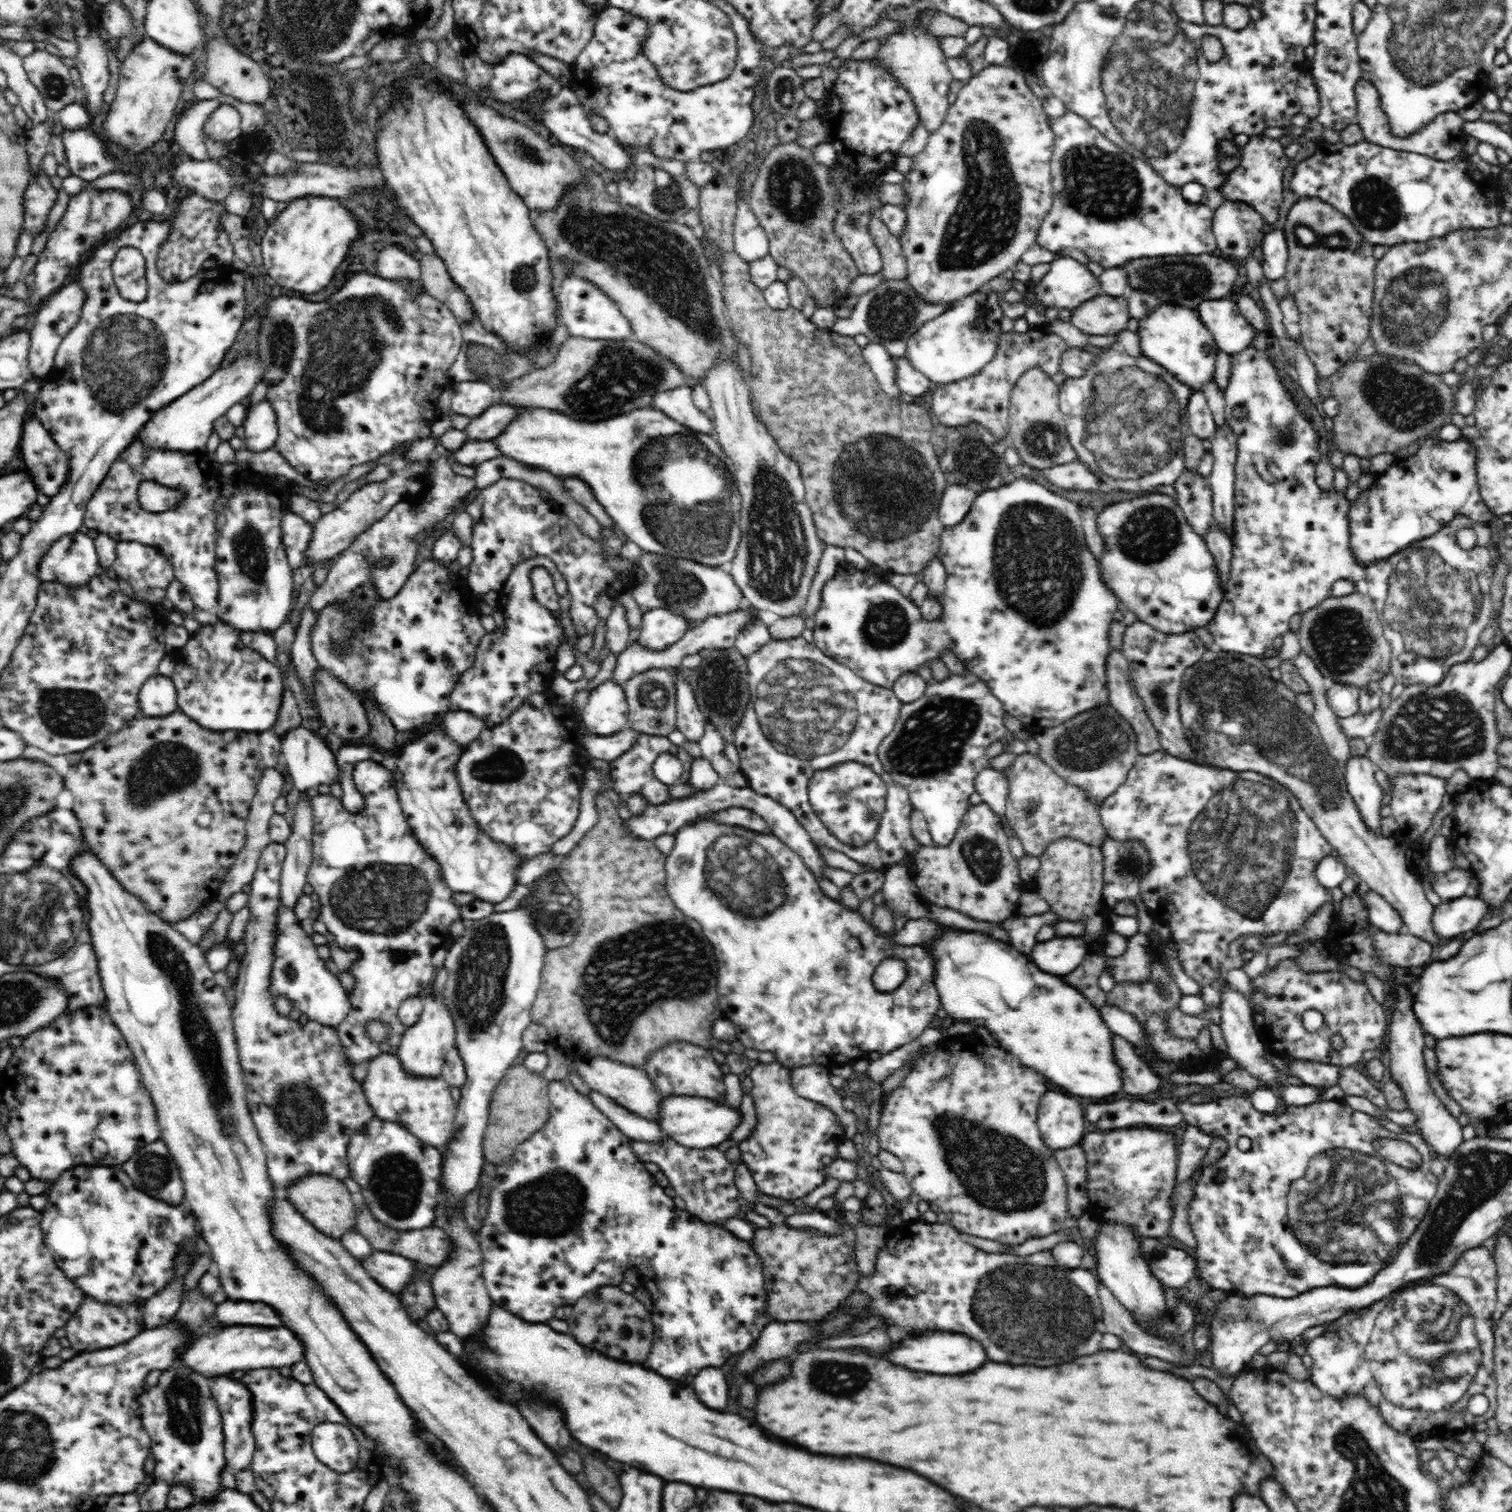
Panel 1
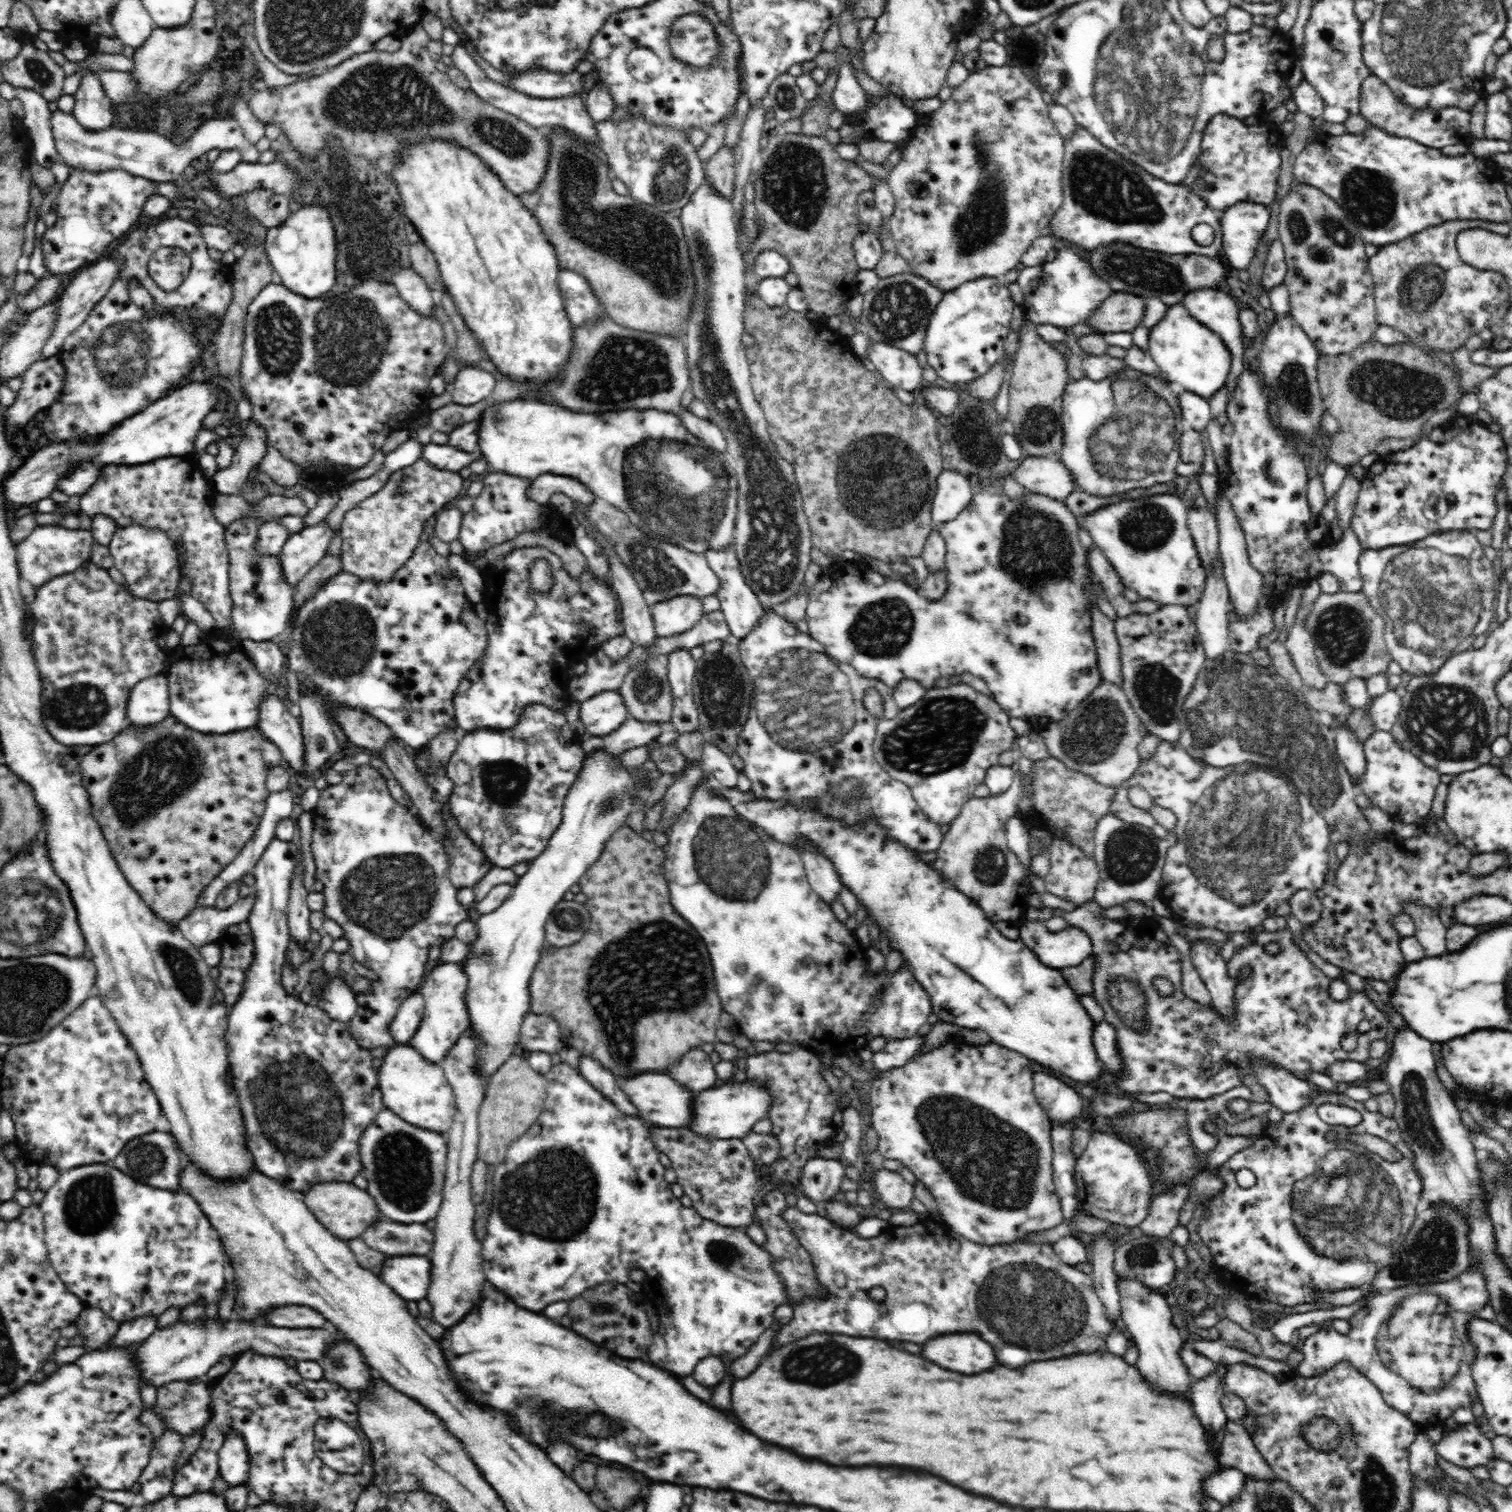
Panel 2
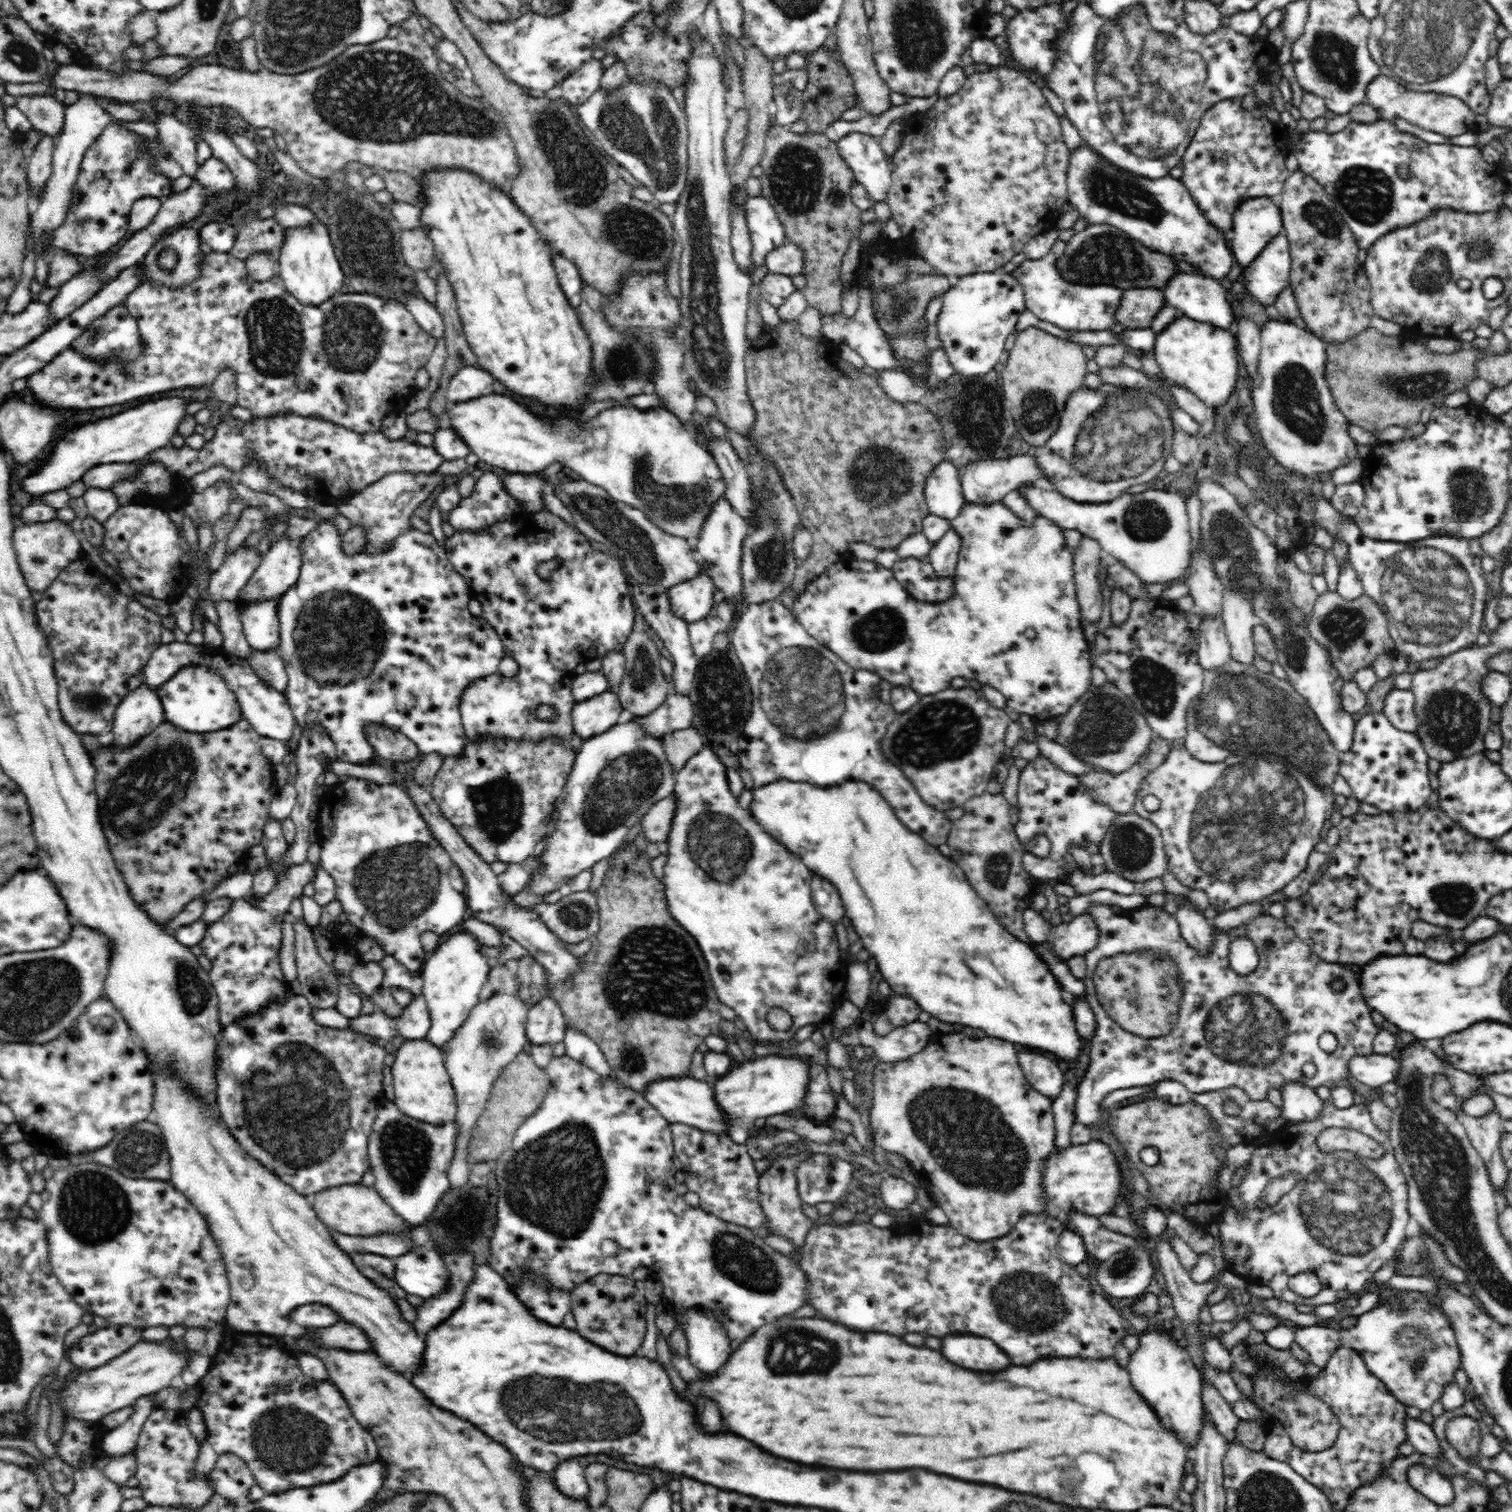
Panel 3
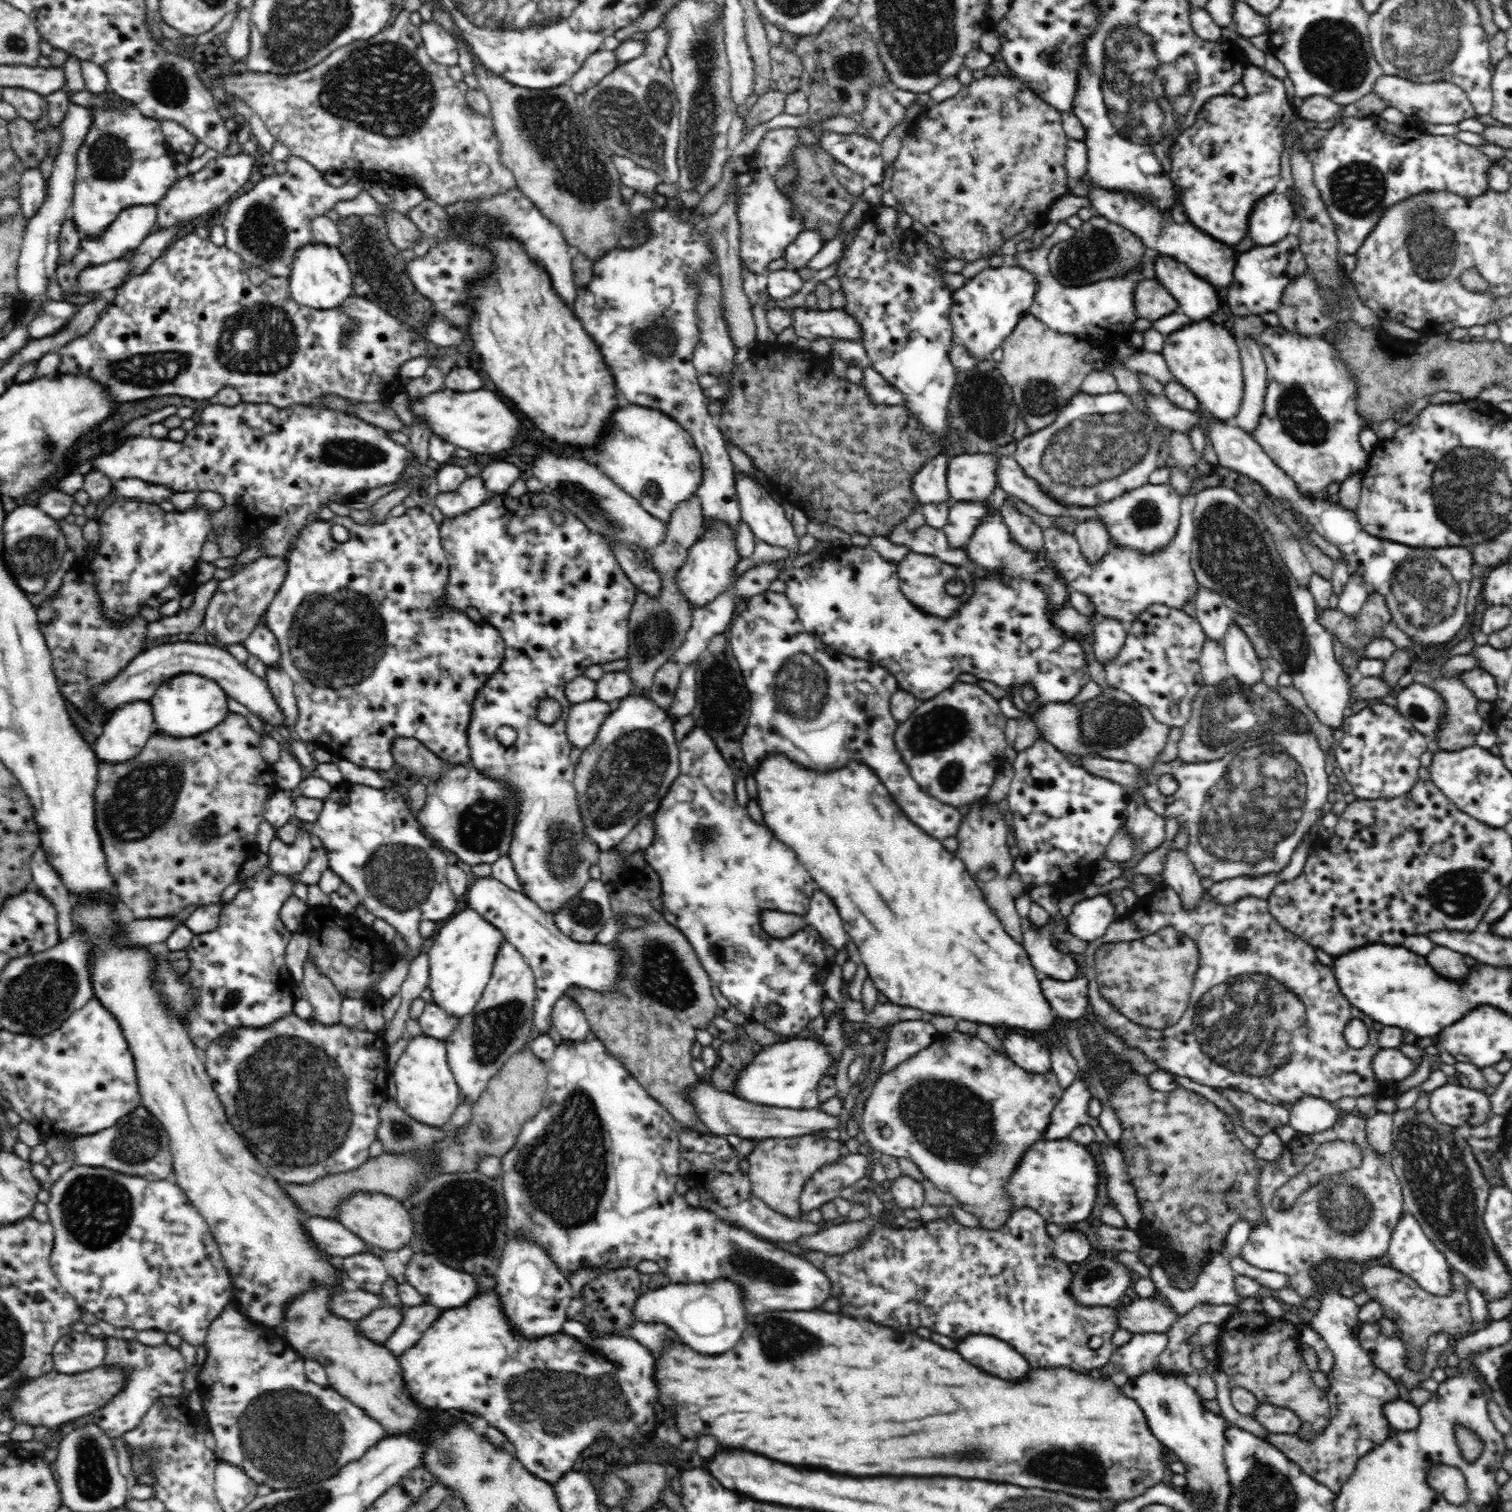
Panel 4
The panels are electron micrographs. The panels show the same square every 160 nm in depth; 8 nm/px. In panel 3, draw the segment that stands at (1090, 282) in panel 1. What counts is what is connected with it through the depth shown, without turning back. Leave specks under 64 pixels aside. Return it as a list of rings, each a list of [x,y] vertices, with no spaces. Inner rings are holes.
[[[1057,239],[1050,252],[1040,260],[1026,259],[1013,271],[1016,280],[1022,285],[1025,305],[1041,321],[1046,321],[1068,331],[1109,330],[1116,324],[1123,290],[1112,285],[1079,285],[1070,283],[1056,268],[1058,258],[1064,252],[1065,242]]]

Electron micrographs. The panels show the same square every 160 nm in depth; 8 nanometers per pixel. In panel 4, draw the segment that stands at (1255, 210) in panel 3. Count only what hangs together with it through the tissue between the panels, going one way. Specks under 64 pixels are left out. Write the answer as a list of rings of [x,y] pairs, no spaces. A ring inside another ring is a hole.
[[[1274,191],[1256,203],[1248,223],[1248,238],[1258,246],[1270,246],[1295,232],[1295,208],[1289,193]]]

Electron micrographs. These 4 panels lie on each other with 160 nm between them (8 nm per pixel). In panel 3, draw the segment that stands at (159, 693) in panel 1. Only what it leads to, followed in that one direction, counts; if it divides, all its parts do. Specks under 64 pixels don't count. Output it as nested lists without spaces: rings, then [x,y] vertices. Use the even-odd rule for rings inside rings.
[[[142,683],[134,691],[127,694],[118,704],[112,722],[113,743],[109,746],[118,748],[130,747],[143,736],[150,734],[154,728],[160,726],[165,721],[164,707],[158,697],[157,691]]]

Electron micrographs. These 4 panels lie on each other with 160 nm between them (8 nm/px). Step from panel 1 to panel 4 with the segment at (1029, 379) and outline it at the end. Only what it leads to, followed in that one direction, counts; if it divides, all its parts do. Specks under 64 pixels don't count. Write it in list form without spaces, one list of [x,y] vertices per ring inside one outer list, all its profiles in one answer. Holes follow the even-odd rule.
[[[1028,313],[1001,345],[1004,356],[999,364],[1001,376],[1012,388],[1014,402],[1030,432],[1038,432],[1056,420],[1058,412],[1081,391],[1096,362],[1090,358],[1093,347],[1073,335],[1052,331]]]

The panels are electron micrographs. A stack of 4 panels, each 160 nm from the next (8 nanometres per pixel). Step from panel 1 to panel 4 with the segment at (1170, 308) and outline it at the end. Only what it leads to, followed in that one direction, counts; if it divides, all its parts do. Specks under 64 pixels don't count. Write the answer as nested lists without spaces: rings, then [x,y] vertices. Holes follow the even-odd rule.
[[[1198,322],[1165,335],[1165,338],[1162,357],[1174,381],[1193,393],[1205,413],[1231,423],[1240,410],[1245,388],[1236,337],[1220,324]]]

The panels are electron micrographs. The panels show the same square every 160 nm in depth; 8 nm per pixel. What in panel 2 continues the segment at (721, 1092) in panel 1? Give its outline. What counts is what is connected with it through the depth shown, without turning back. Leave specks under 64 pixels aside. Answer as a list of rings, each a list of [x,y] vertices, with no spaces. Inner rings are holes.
[[[700,1047],[693,1048],[664,1073],[696,1093],[708,1090],[719,1081],[715,1066],[708,1055]]]

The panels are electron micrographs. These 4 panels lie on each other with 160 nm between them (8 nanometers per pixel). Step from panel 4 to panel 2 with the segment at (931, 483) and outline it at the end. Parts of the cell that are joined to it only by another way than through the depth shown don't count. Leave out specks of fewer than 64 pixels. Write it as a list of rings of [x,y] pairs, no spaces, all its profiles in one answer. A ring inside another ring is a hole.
[[[943,469],[936,478],[931,517],[935,525],[954,520],[970,504],[975,489],[968,479],[951,469]]]

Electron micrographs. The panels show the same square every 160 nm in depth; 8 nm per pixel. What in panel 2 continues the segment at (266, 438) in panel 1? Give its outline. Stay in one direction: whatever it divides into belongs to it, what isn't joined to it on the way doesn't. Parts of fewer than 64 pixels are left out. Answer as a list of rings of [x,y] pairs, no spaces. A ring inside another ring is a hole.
[[[248,420],[230,466],[218,469],[210,478],[217,494],[240,494],[252,468],[258,466],[266,457],[266,440],[266,431],[258,423]]]

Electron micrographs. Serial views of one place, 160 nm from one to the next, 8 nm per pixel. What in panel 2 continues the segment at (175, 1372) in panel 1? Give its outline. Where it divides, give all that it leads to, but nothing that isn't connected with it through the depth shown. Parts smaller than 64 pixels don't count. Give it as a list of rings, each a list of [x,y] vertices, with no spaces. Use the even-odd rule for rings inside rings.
[[[208,1379],[177,1380],[157,1388],[156,1406],[153,1411],[162,1417],[167,1430],[173,1430],[183,1438],[188,1438],[194,1432],[203,1434],[204,1427],[212,1419],[210,1404],[212,1404],[212,1387],[208,1385]]]

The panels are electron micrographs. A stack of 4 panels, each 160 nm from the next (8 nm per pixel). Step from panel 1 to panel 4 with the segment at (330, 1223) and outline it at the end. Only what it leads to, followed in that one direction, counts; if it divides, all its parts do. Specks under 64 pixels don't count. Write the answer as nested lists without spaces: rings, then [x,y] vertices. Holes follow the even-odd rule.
[[[355,1192],[340,1206],[338,1221],[372,1247],[397,1251],[408,1243],[412,1244],[414,1228],[410,1214],[406,1212],[402,1201],[382,1193]]]

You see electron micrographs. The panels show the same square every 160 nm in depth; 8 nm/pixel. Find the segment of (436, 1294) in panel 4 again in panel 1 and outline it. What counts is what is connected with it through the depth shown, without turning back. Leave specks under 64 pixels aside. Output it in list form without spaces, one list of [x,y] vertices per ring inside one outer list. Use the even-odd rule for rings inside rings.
[[[376,1249],[361,1264],[378,1285],[396,1295],[402,1294],[418,1274],[414,1270],[415,1261]]]

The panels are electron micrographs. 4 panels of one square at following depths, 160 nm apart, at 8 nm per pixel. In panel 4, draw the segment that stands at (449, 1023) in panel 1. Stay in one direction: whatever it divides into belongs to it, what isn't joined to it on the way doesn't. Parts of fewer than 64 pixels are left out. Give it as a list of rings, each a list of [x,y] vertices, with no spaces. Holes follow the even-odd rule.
[[[466,908],[438,930],[432,948],[426,950],[430,969],[430,992],[436,1006],[456,1018],[466,1016],[479,1002],[490,977],[499,946],[505,943],[504,934],[474,908]]]

